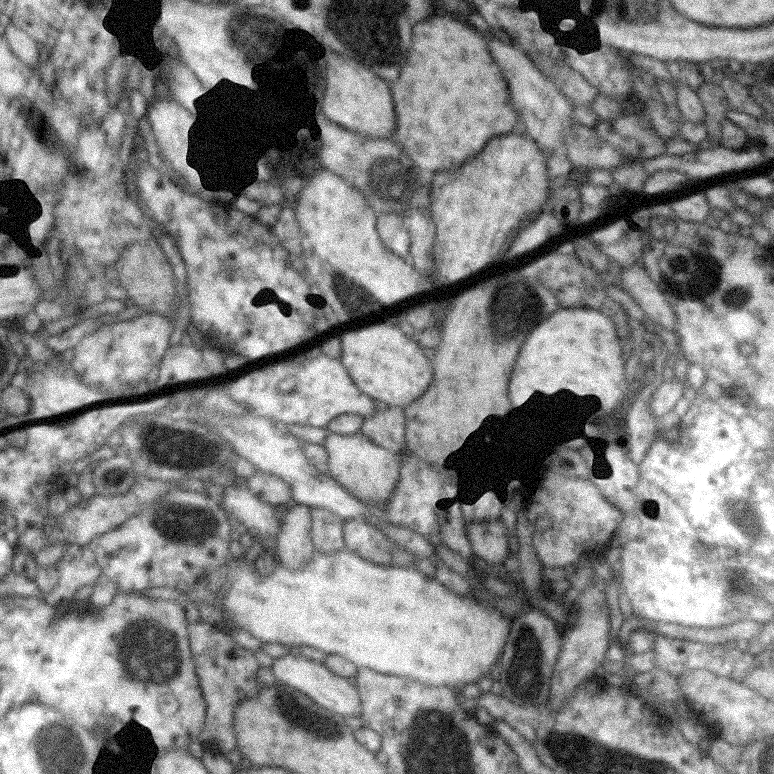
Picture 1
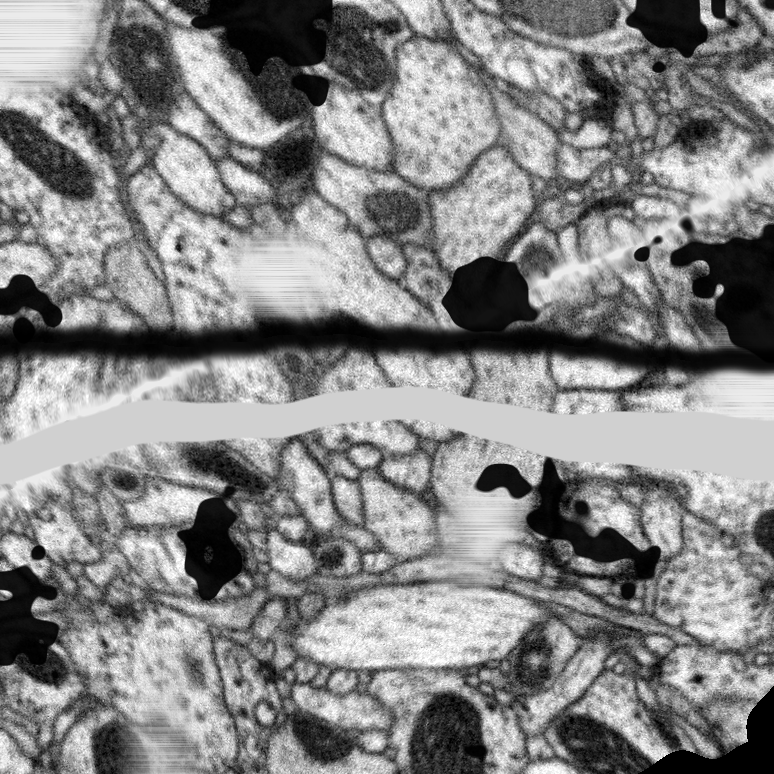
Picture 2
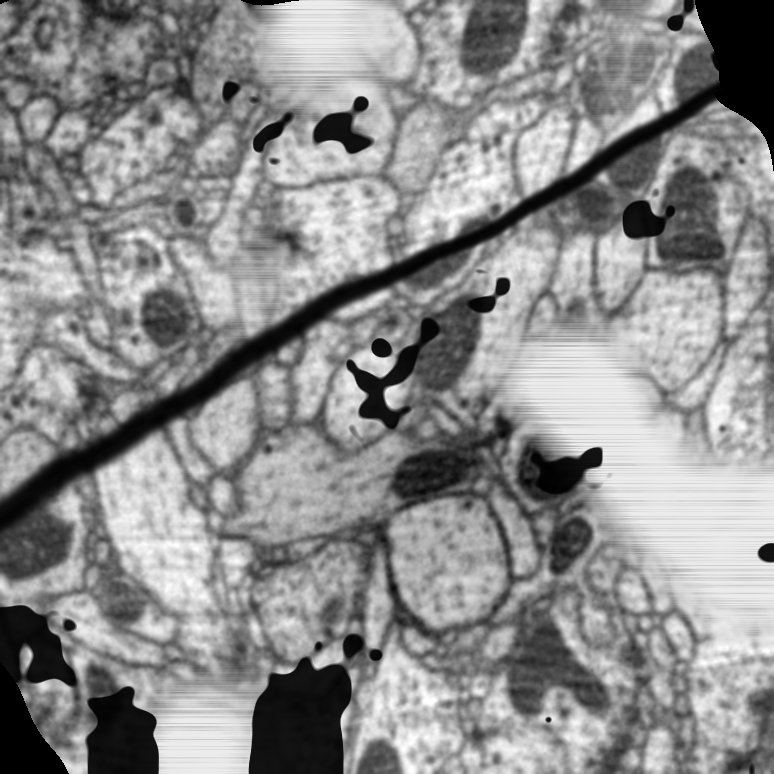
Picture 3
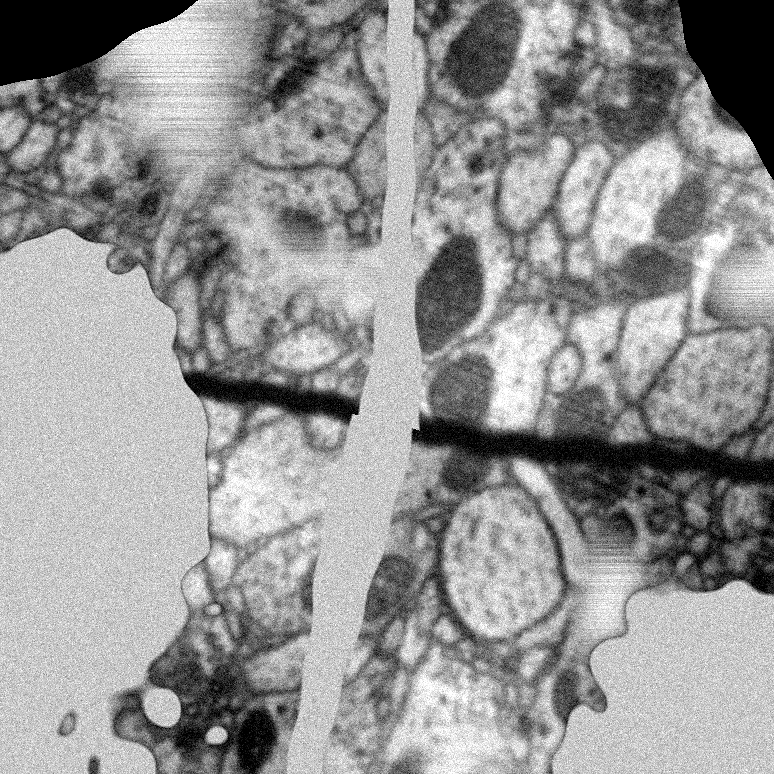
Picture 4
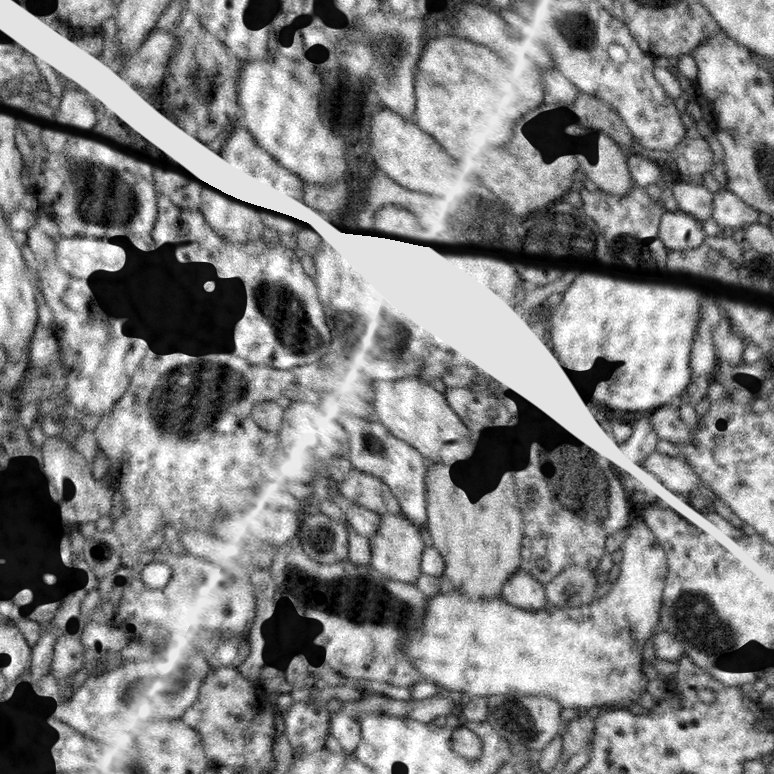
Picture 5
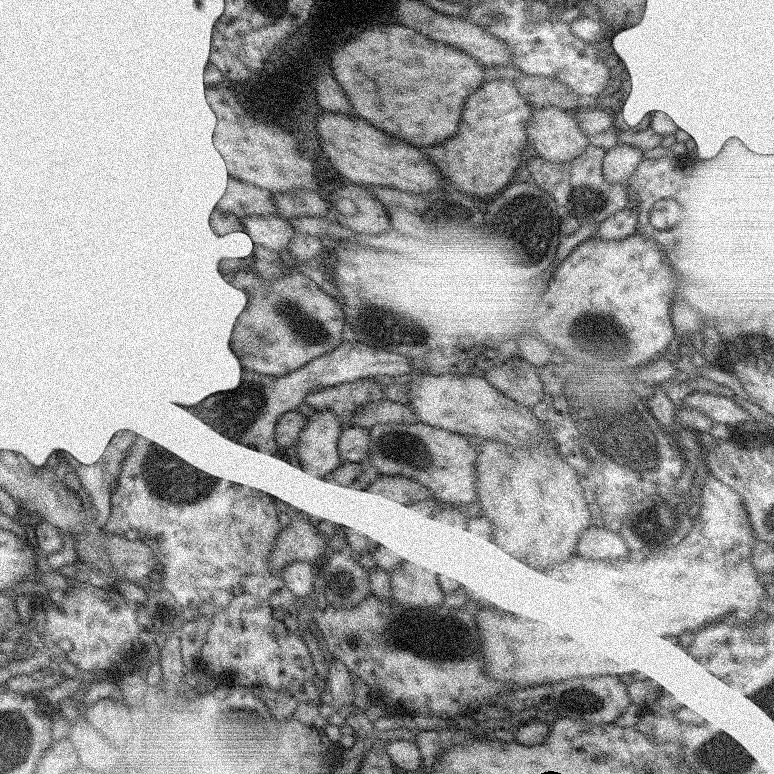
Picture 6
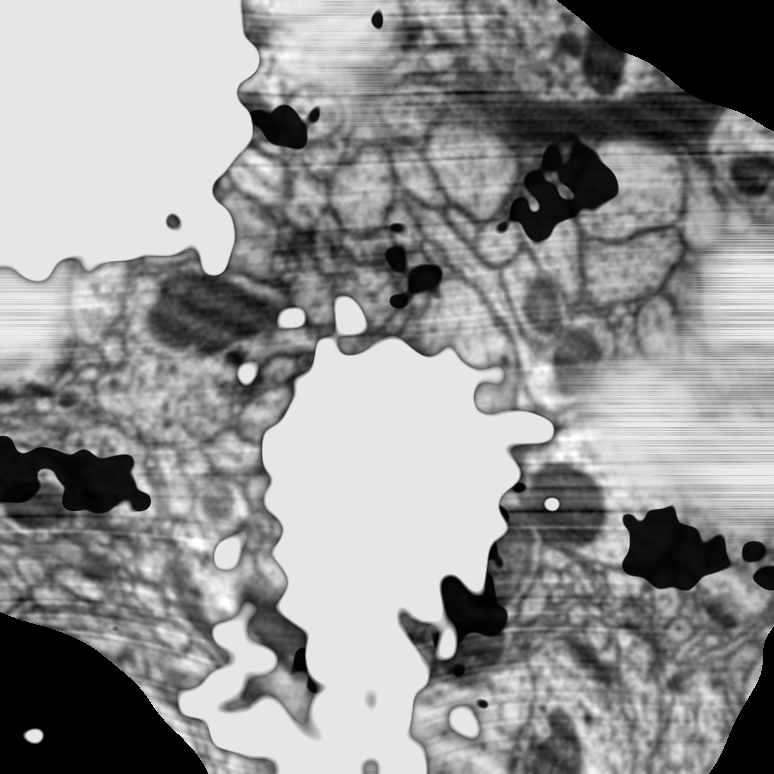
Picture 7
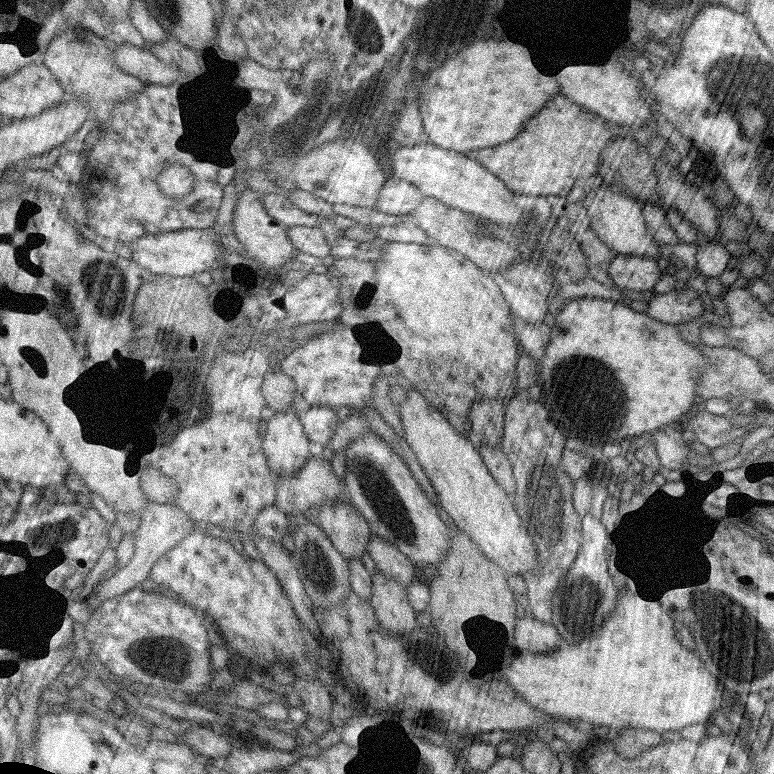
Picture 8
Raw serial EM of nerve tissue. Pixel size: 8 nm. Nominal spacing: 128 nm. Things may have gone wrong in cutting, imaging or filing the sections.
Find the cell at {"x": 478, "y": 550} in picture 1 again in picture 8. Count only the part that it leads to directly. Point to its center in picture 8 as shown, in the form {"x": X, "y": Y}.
{"x": 529, "y": 636}

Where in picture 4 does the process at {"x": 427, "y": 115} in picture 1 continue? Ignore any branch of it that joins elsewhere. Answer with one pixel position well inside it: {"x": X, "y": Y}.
{"x": 713, "y": 388}

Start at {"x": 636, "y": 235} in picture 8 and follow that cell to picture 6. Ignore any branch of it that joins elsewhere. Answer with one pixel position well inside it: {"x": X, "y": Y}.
{"x": 555, "y": 135}

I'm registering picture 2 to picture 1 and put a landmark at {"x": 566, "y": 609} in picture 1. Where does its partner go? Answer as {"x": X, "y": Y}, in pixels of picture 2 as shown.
{"x": 587, "y": 610}

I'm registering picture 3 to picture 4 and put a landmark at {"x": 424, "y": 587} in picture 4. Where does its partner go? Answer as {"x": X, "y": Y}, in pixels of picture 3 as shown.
{"x": 379, "y": 595}

